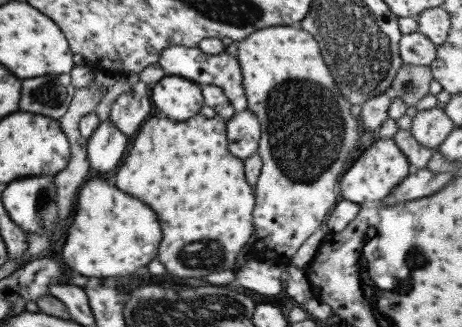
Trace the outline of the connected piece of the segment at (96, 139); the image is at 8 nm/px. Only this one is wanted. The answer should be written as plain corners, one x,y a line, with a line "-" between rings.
100,121
92,135
87,139
85,154
92,169
110,171
120,162
120,155
124,155
128,136
110,121

